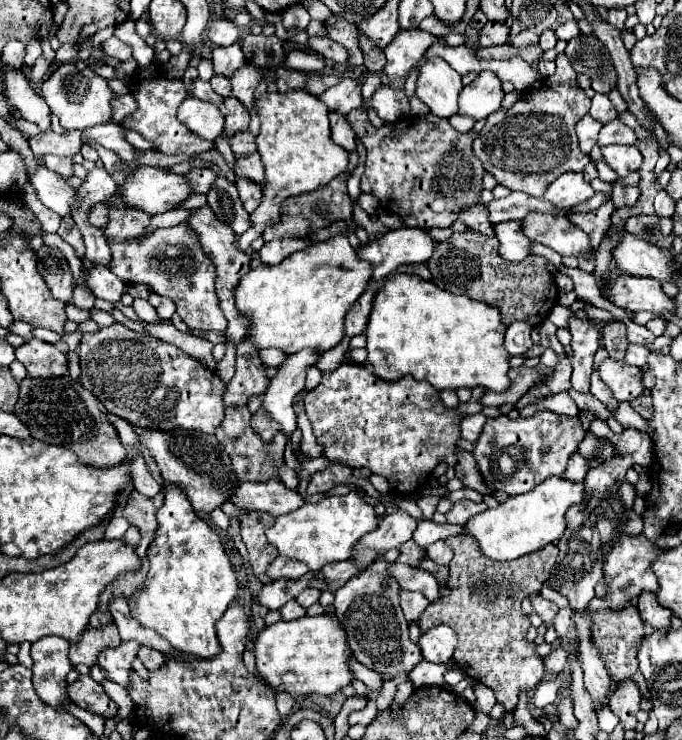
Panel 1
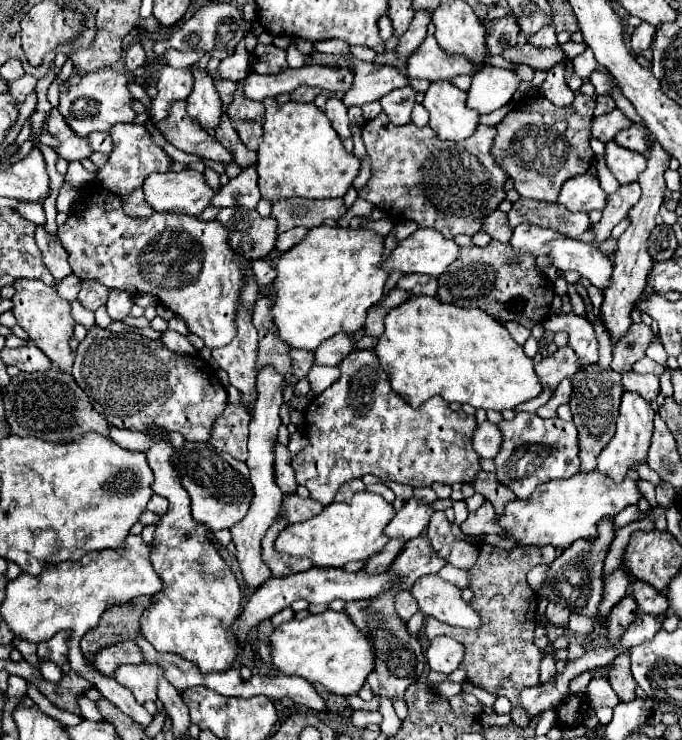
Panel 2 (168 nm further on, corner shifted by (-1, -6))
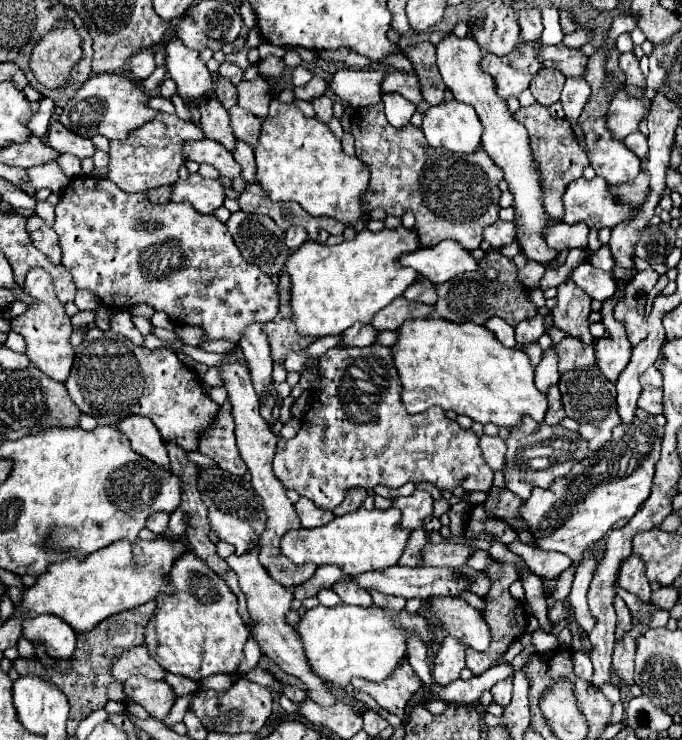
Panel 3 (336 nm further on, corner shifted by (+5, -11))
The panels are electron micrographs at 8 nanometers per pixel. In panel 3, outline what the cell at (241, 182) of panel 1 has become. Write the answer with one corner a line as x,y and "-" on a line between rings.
237,140
237,142
235,142
235,148
233,148
233,156
235,156
235,160
241,164
241,168
243,168
241,178
247,180
247,182
253,182
253,180
255,180
253,148
251,148
249,144
243,144
243,140

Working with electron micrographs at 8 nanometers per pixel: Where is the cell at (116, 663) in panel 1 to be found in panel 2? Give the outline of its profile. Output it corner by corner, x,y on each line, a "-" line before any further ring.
123,665
119,671
115,671
113,679
127,687
135,699
143,705
145,701
155,701
157,699
157,679
163,675
161,667
157,665

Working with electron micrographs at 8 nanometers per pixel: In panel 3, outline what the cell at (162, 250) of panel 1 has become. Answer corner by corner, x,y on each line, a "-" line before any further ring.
83,176
83,178
75,178
69,184
69,188
61,194
59,204
55,206
55,224
53,224
53,230
59,236
59,246
61,246
61,252
63,252
61,264
71,272
75,286
83,288
83,290
95,292
105,306
129,310
129,308
133,308
137,304
149,304
155,310
167,312
175,324
187,324
187,326
199,326
199,328
203,328
207,340
227,338
227,340
233,340
233,342
239,342
243,330
249,324
255,324
255,322
265,324
265,322
273,320
273,316
277,316
279,294
277,294
277,286
271,282
271,278
265,276
257,266
253,266
253,264
249,264
249,262
243,260
241,252
237,250
237,246
235,246
235,242
233,242
233,238
231,238
231,234
229,234
229,230
227,230
227,226
223,222
219,222
215,216
203,216
203,214
199,214
191,204
175,204
175,202
169,202
169,204
149,204
149,198
145,194
127,194
127,192
119,190
111,180

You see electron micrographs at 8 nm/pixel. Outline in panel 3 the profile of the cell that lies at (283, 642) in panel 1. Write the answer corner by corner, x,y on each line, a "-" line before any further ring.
339,602
335,608
317,606
313,610
307,610
305,616
301,618
297,634
303,640
305,656
309,658
313,672
325,684
339,688
345,688
353,676
371,682
385,680
389,674
395,672
395,668
403,660
407,660
409,636
417,634
425,646
429,646
435,640
435,630
431,628
423,612
409,614
407,610
393,612
377,604
361,608
347,606
343,602

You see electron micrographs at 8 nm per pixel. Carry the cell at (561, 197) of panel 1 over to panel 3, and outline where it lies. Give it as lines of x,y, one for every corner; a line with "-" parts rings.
599,176
593,180
579,178
571,182
563,196
565,204
565,222
577,224
585,222
593,230
615,228
625,220
633,220
637,216
637,208
625,208
625,204
617,204
613,196
609,196
609,186

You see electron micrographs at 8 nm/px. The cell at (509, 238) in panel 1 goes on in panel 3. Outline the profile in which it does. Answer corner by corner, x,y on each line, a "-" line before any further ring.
557,222
555,226
549,226
545,232
545,240
551,248
555,248
557,252
561,250
571,250
571,248
587,248
587,236
589,236
589,228
587,224
565,224
565,222

